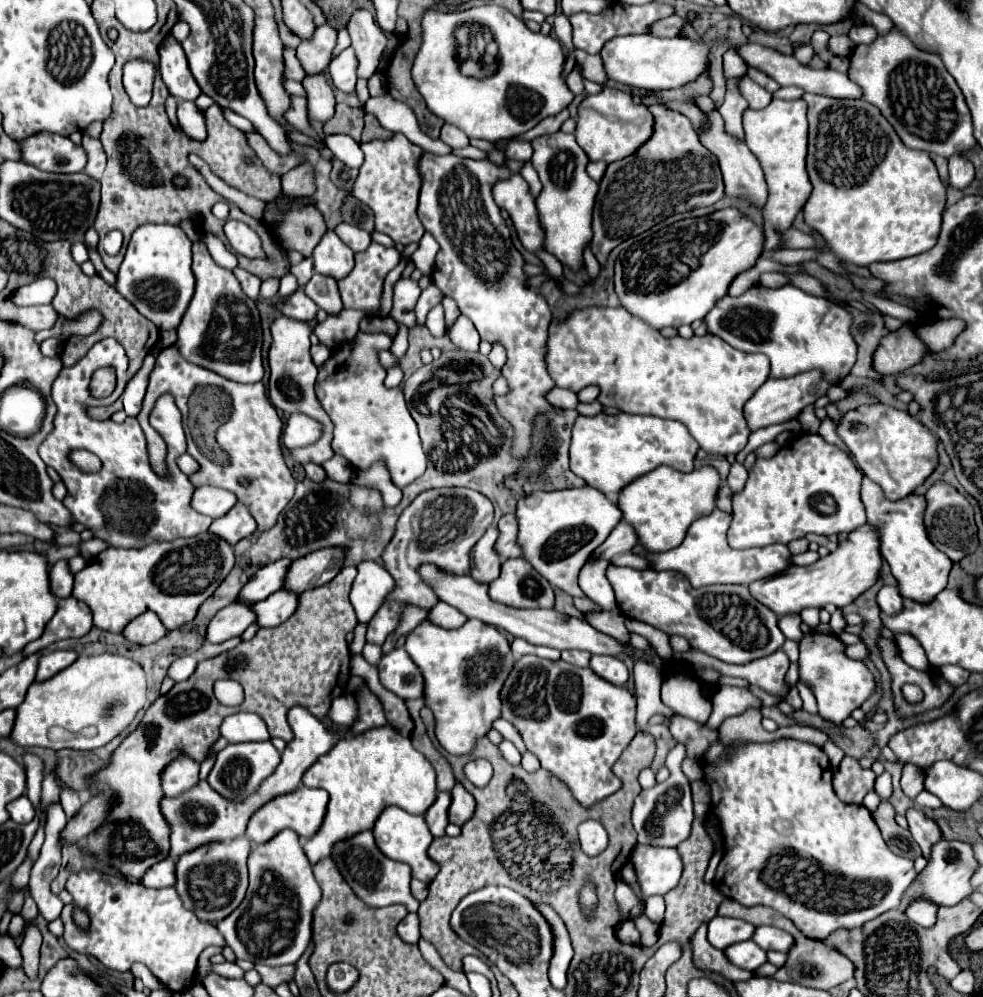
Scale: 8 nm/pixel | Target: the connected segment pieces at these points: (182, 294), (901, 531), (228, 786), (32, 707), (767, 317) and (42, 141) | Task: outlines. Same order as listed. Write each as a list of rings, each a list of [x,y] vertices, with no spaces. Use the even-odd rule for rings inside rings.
[[[144,224],[132,234],[132,240],[128,244],[126,258],[118,272],[116,290],[160,330],[178,328],[194,294],[191,247],[192,242],[184,230],[170,224]]]
[[[864,478],[862,480],[862,502],[866,506],[868,524],[878,532],[880,536],[880,552],[890,564],[890,570],[894,578],[898,580],[900,594],[904,598],[916,598],[918,602],[932,600],[938,592],[944,590],[948,572],[952,568],[952,562],[944,552],[940,552],[936,546],[932,546],[926,526],[924,526],[924,508],[926,498],[922,494],[910,494],[902,500],[890,502],[884,498],[878,484]]]
[[[270,740],[228,744],[222,752],[218,752],[214,768],[208,774],[208,784],[230,802],[244,802],[276,770],[278,764],[280,764],[280,752],[272,746]]]
[[[116,654],[80,656],[54,678],[34,682],[28,688],[24,702],[16,708],[10,738],[16,746],[42,746],[52,750],[100,748],[132,722],[136,712],[144,708],[144,702],[146,680],[144,670],[136,662]]]
[[[786,284],[780,288],[752,286],[738,298],[724,296],[704,318],[708,330],[742,352],[760,352],[770,360],[768,378],[788,378],[820,370],[824,380],[838,386],[856,362],[856,344],[850,336],[852,316],[838,304],[806,294]]]
[[[36,132],[24,140],[18,140],[22,162],[36,166],[44,172],[76,174],[84,170],[86,152],[76,146],[68,136],[54,132]]]

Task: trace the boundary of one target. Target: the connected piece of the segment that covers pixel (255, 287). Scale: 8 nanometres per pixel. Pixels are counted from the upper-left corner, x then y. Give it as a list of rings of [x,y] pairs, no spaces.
[[[236,266],[232,272],[234,272],[234,276],[240,280],[244,294],[246,294],[246,296],[250,296],[252,300],[256,300],[256,298],[258,298],[258,292],[260,292],[260,284],[262,284],[262,280],[260,280],[258,276],[250,274],[248,270],[240,268],[240,266]]]

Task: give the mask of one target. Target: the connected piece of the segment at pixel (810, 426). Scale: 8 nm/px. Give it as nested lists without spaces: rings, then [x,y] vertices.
[[[808,405],[798,415],[798,420],[801,422],[804,431],[808,433],[817,433],[821,421],[814,413],[814,405]]]

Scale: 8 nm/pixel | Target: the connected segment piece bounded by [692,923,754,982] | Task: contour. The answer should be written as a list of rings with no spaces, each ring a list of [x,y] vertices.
[[[703,923],[695,932],[692,938],[692,958],[694,966],[700,970],[712,970],[716,974],[722,974],[728,980],[748,980],[754,974],[748,970],[740,970],[734,964],[728,964],[722,950],[716,950],[708,944],[707,940],[708,923]]]

